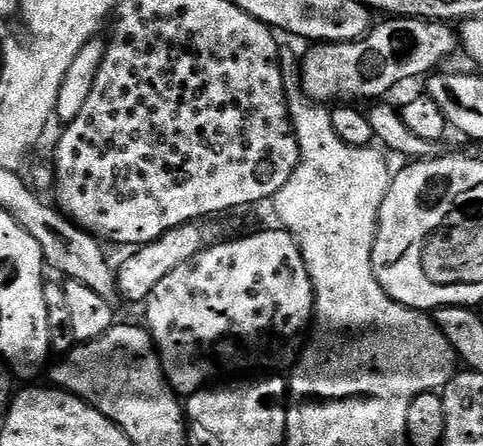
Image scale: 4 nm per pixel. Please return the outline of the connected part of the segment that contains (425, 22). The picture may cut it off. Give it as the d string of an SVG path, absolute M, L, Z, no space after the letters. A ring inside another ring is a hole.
M391 16L380 24L372 25L370 31L363 35L362 38L358 38L355 42L320 42L310 47L311 51L306 55L305 53L301 58L301 69L299 71L299 79L303 81L302 90L308 94L309 97L315 102L321 102L324 104L334 103L336 100L359 100L355 98L375 98L371 100L383 100L387 93L390 92L394 86L399 86L402 82L407 82L410 78L420 78L420 80L426 79L432 72L438 71L439 66L451 53L456 49L457 51L461 46L461 39L457 33L454 25L448 24L443 20L432 20L430 18L404 18L402 16Z

